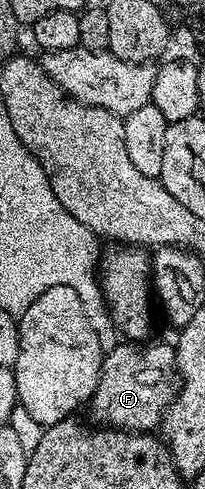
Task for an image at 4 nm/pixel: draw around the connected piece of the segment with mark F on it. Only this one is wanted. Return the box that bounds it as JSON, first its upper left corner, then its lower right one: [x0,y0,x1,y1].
[87,343,177,433]

